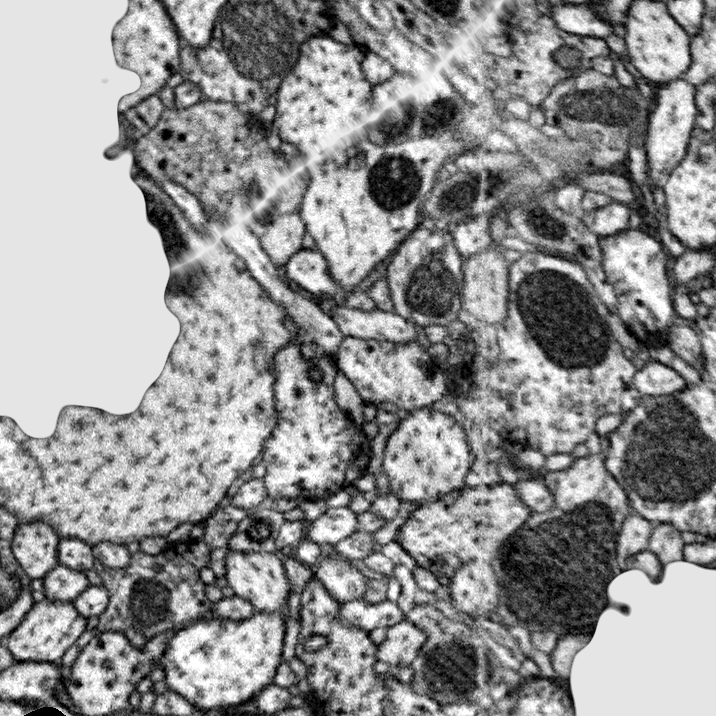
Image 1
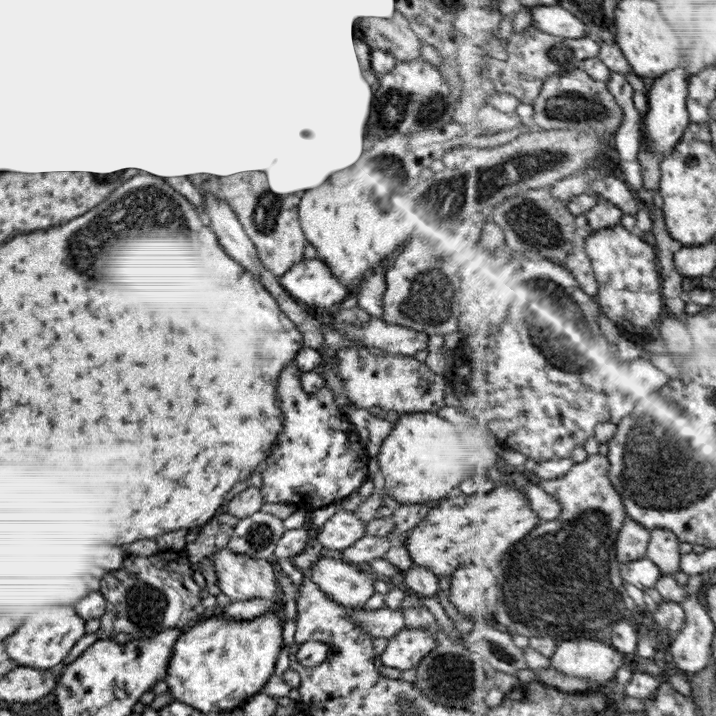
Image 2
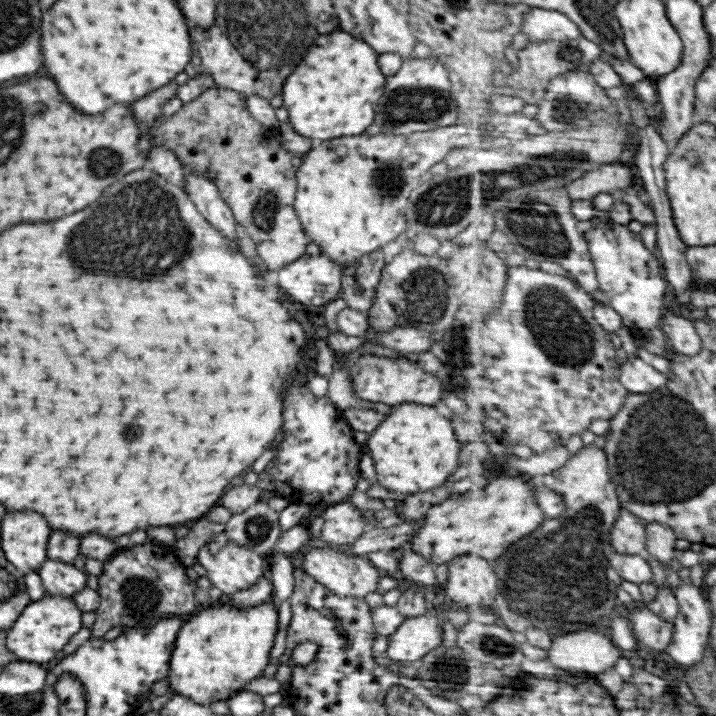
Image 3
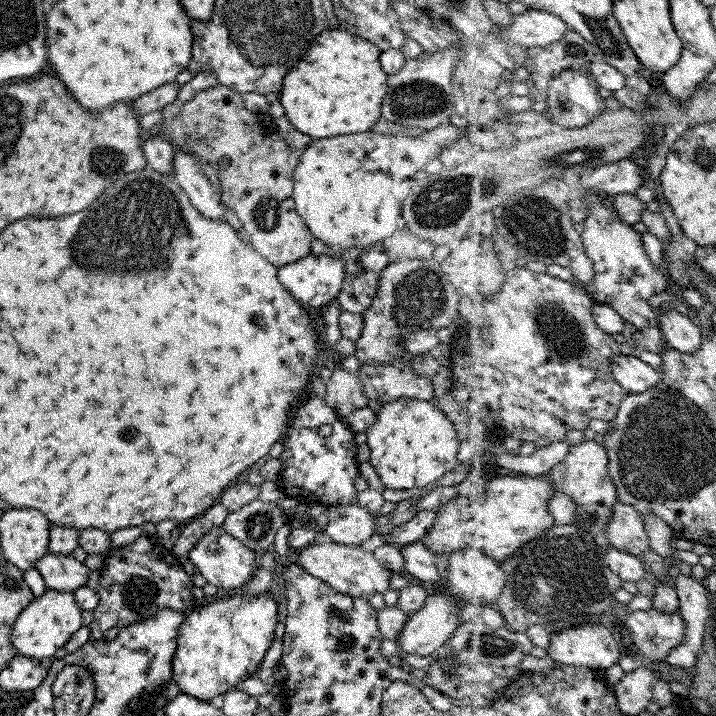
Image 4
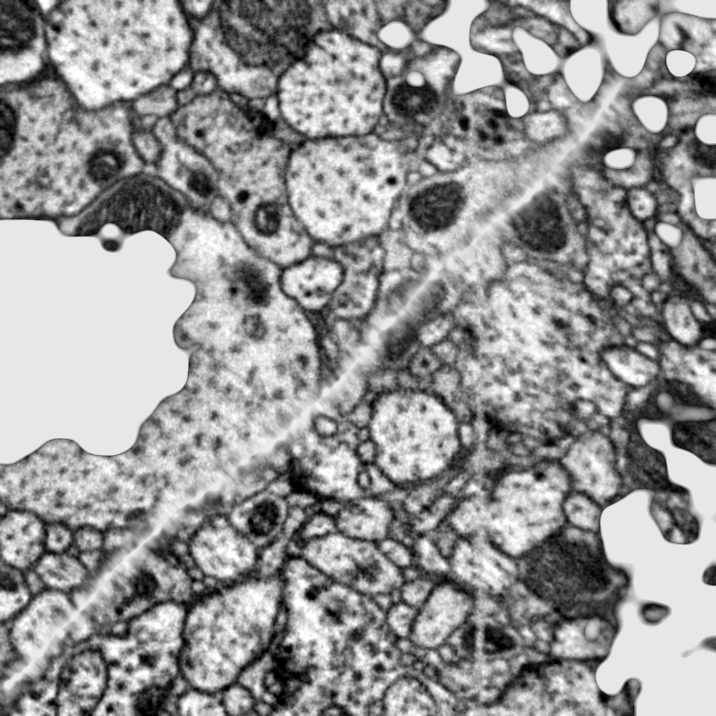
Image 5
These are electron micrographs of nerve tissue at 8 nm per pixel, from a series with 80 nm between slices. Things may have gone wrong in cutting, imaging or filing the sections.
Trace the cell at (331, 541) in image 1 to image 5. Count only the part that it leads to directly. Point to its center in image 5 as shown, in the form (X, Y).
(368, 519)

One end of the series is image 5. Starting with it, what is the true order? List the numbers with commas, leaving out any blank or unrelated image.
5, 4, 3, 2, 1

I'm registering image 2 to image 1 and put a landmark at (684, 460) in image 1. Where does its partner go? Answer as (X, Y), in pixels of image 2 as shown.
(683, 467)

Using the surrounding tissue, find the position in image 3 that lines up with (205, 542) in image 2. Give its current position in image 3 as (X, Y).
(201, 538)

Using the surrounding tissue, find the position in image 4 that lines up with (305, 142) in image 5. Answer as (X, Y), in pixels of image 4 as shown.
(309, 138)

